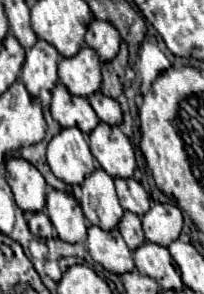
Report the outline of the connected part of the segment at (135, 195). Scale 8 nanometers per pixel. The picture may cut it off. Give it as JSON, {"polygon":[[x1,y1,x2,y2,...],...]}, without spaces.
{"polygon":[[116,178,116,194,120,200,120,206,128,212,134,212,138,216,144,216,150,208,150,196,146,190,136,182,134,178]]}

